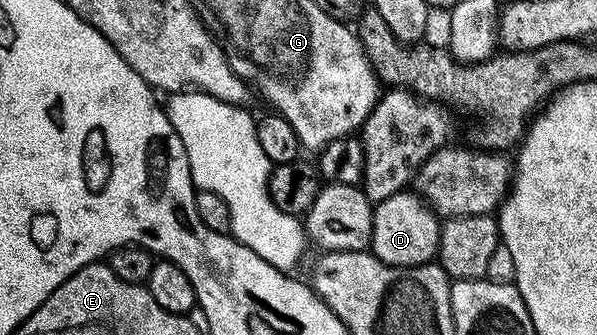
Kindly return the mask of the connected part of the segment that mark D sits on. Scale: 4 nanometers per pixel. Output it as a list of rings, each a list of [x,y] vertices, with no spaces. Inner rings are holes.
[[[414,192],[389,196],[374,207],[370,253],[390,266],[426,266],[439,252],[440,219]]]

